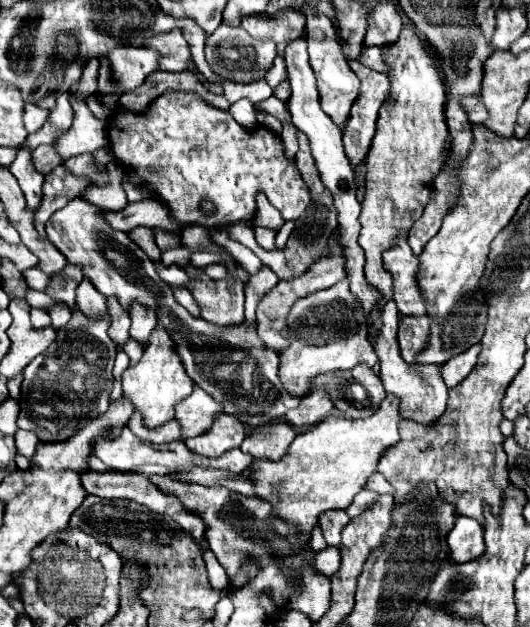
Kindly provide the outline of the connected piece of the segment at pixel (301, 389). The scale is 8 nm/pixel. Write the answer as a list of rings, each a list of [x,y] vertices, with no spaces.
[[[348,278],[298,300],[288,314],[288,330],[284,332],[290,346],[280,354],[280,380],[284,388],[294,396],[306,396],[310,392],[310,380],[316,374],[346,370],[358,362],[366,362],[372,368],[378,358],[368,342],[366,322],[366,312],[354,300]]]

